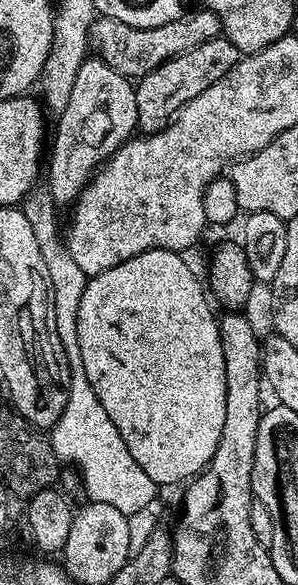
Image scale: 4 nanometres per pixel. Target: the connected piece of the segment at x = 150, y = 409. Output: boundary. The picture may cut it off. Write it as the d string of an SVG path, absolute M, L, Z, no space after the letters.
M174 250L141 252L141 256L133 256L133 260L125 260L105 272L88 277L87 287L81 296L81 308L77 308L77 344L81 344L81 364L85 364L85 376L89 376L89 384L93 384L97 400L101 400L101 408L105 408L117 432L121 432L121 440L125 440L129 456L141 464L141 472L145 472L145 476L149 476L149 480L153 480L159 488L171 486L174 482L186 483L195 475L203 473L215 455L221 440L221 428L225 428L225 356L221 352L217 314L211 311L207 303L209 298L204 283L199 283L198 276L183 258L186 257Z

